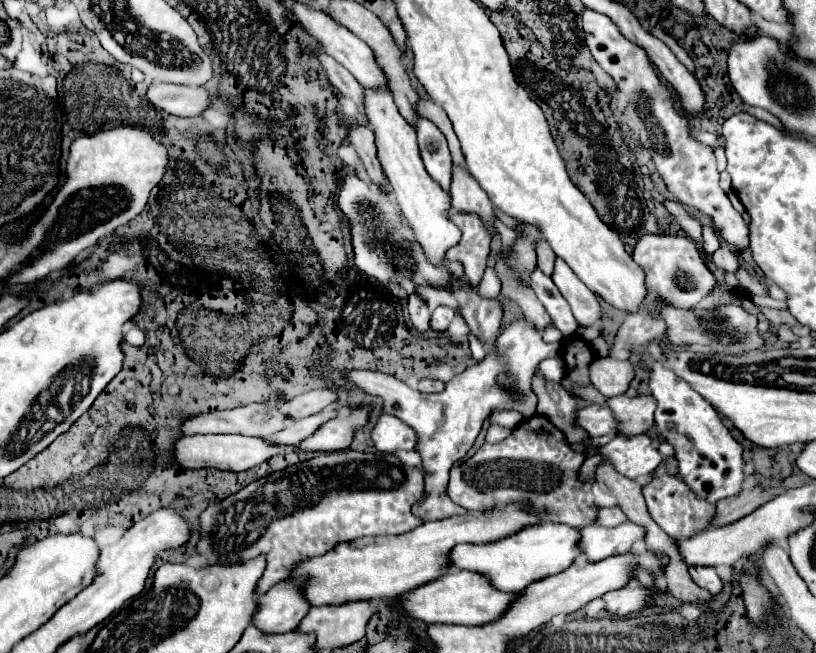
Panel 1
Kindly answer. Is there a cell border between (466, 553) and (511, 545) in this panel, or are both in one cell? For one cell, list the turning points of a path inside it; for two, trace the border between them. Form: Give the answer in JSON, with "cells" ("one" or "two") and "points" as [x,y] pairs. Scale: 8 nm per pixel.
{"cells":"one","points":[[488,559]]}

